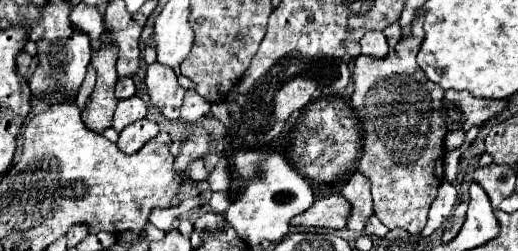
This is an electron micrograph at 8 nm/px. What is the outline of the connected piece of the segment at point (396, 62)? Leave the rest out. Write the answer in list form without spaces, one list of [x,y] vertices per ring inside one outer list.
[[[421,17],[413,23],[411,33],[407,39],[401,39],[385,57],[367,57],[361,55],[353,67],[355,91],[351,95],[351,107],[359,117],[363,143],[361,143],[361,157],[357,161],[357,171],[371,181],[375,217],[387,225],[389,229],[403,227],[405,231],[419,235],[427,223],[427,213],[437,197],[437,189],[443,183],[443,137],[447,133],[447,125],[441,119],[441,99],[443,89],[429,81],[425,73],[415,63],[419,43],[423,39],[423,25]]]

